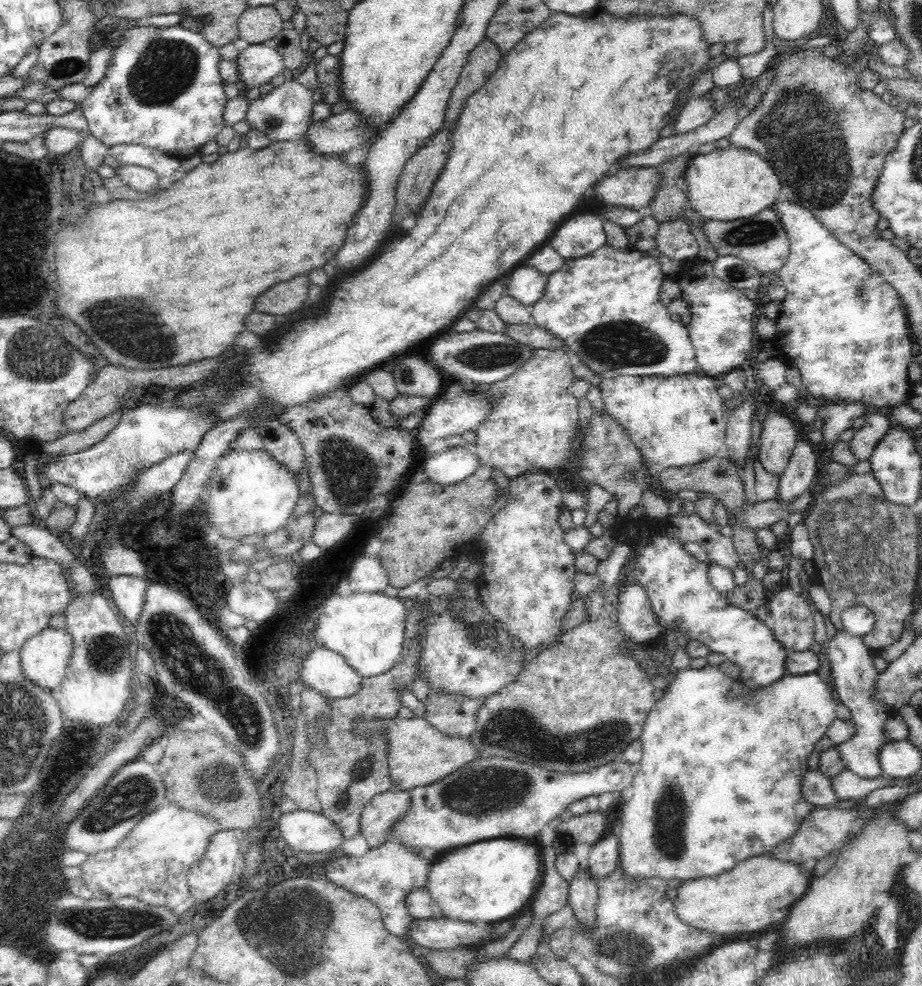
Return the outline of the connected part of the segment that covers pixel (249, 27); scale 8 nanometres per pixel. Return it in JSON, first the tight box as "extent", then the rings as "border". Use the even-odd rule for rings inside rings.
{"extent":[238,5,283,45],"border":[[[273,5],[247,7],[238,20],[238,37],[250,45],[264,43],[277,36],[283,22]]]}

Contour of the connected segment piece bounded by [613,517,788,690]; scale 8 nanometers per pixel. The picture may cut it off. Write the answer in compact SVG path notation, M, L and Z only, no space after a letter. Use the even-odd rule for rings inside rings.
M623 517L617 527L615 527L614 537L617 542L624 542L633 546L634 558L632 558L632 571L627 574L623 582L618 584L620 592L624 591L628 584L639 582L650 599L652 610L657 616L658 622L662 628L674 626L674 632L680 634L685 632L688 640L697 640L705 644L712 652L724 654L728 662L734 662L741 668L740 681L748 690L756 690L768 684L780 680L788 675L785 669L785 660L787 652L771 631L769 622L762 622L756 616L755 612L745 611L739 607L728 604L723 594L718 593L709 583L708 570L709 565L698 561L693 555L688 553L682 545L683 542L675 538L666 530L666 520L653 519L650 517L641 517L639 520L633 520Z

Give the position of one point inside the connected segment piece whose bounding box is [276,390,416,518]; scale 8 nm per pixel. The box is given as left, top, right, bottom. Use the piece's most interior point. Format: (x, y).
(350, 456)

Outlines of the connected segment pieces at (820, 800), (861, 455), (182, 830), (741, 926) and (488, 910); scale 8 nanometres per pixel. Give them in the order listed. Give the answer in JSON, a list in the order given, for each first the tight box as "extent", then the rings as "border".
[{"extent":[801,770,837,807],"border":[[[817,770],[806,771],[803,774],[801,793],[808,804],[813,804],[816,807],[829,807],[837,804],[837,796],[831,778],[826,778]]]},{"extent":[849,411,890,460],"border":[[[874,411],[865,418],[864,425],[856,430],[852,440],[849,441],[856,459],[867,460],[873,454],[878,441],[890,429],[890,420],[886,411]]]},{"extent":[80,803,221,910],"border":[[[164,803],[161,809],[144,816],[118,846],[90,855],[81,864],[80,879],[92,891],[94,898],[118,899],[133,896],[150,906],[166,906],[175,910],[176,906],[189,900],[191,894],[188,892],[188,873],[192,865],[202,858],[210,837],[220,830],[221,824],[215,818],[204,816],[197,810],[186,810],[173,803]]]},{"extent":[672,853,812,938],"border":[[[767,853],[760,856],[751,856],[736,864],[734,869],[727,870],[713,877],[688,879],[678,886],[672,895],[675,913],[682,922],[692,928],[705,930],[718,938],[730,938],[732,934],[748,934],[768,928],[771,921],[771,912],[778,908],[790,909],[791,906],[804,896],[812,880],[810,865],[799,862],[784,862]]]},{"extent":[425,838,542,924],"border":[[[496,838],[496,840],[486,840],[486,842],[476,842],[468,846],[460,846],[454,848],[442,856],[440,856],[431,865],[429,870],[429,877],[427,883],[425,884],[426,889],[431,894],[434,902],[442,909],[443,916],[454,920],[461,920],[462,922],[478,923],[478,924],[491,924],[492,922],[499,922],[502,920],[510,919],[511,917],[520,916],[522,910],[528,908],[532,896],[537,892],[542,880],[542,870],[541,870],[541,858],[539,855],[539,844],[532,842],[524,842],[524,840],[506,840],[506,838]]]}]

